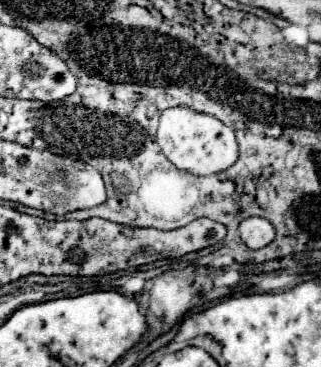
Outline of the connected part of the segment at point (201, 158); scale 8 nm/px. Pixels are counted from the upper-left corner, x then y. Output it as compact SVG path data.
M173 107L161 115L157 143L177 169L189 171L193 175L221 173L229 169L239 157L233 129L223 125L219 119L213 119L211 115L203 115L187 107Z

